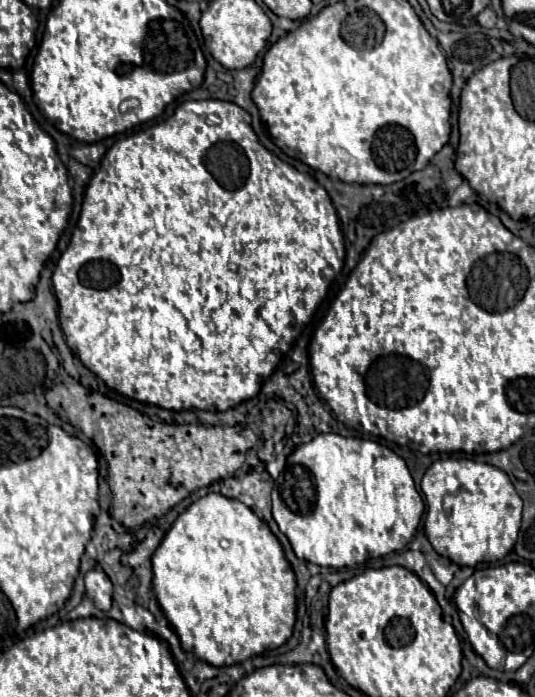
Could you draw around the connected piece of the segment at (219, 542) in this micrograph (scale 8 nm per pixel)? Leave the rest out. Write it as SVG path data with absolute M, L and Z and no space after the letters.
M214 492L198 498L174 520L152 556L152 566L152 590L158 604L178 634L182 648L196 658L212 666L230 666L264 650L278 648L292 636L296 620L296 576L278 538L246 504Z

